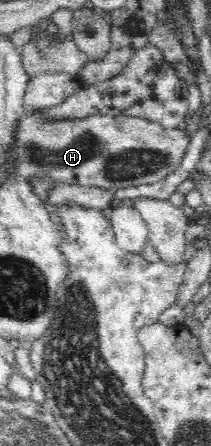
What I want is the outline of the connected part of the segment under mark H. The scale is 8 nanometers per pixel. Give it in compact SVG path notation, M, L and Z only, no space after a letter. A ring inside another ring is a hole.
M32 111L24 120L20 120L20 128L16 132L16 173L29 181L32 177L44 174L68 185L84 184L114 189L154 184L180 168L190 142L192 137L188 136L186 130L166 130L162 125L142 117L93 115L84 120L68 119L56 124L44 124L38 119L37 112Z

